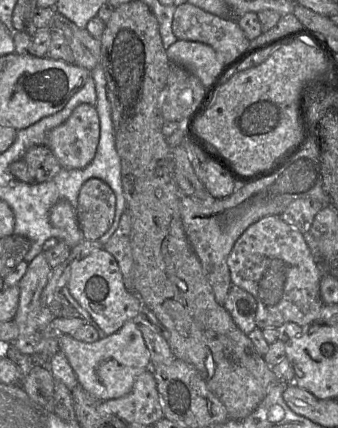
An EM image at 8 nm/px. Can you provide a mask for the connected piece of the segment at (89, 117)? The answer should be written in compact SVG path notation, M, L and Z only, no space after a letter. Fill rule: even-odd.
M81 104L45 140L63 169L83 169L94 159L100 137L100 122L95 106Z

